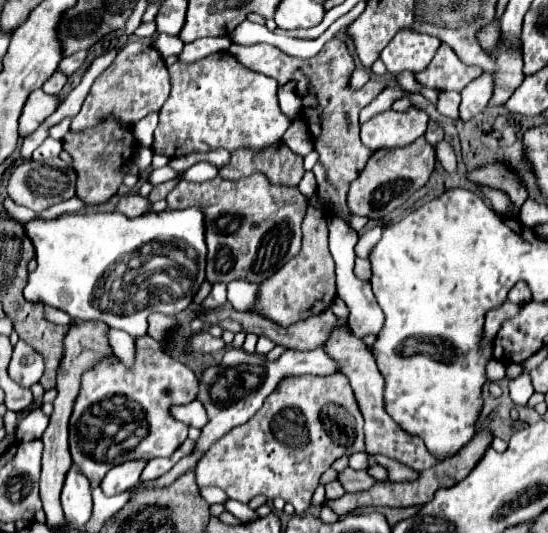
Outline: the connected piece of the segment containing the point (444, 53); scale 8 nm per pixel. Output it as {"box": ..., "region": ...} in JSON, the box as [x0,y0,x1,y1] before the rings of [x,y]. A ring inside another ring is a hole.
{"box":[415,44,481,90],"region":[[[441,44],[431,64],[423,72],[417,72],[415,78],[421,84],[437,90],[463,90],[479,74],[481,74],[479,66],[463,64],[459,56],[453,54],[453,48]]]}

